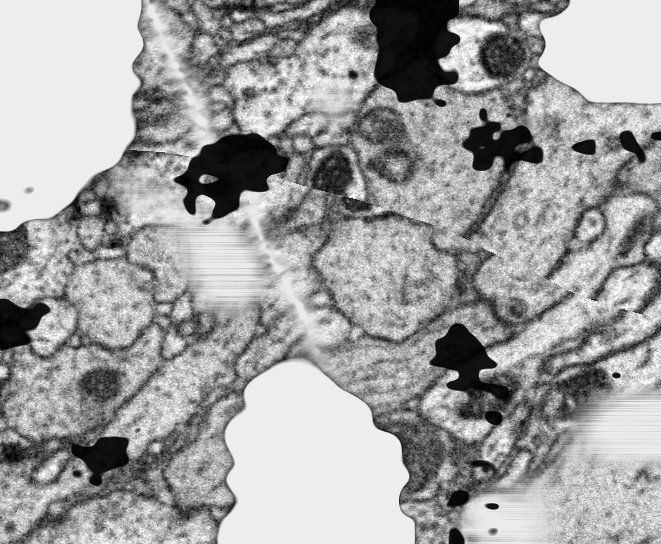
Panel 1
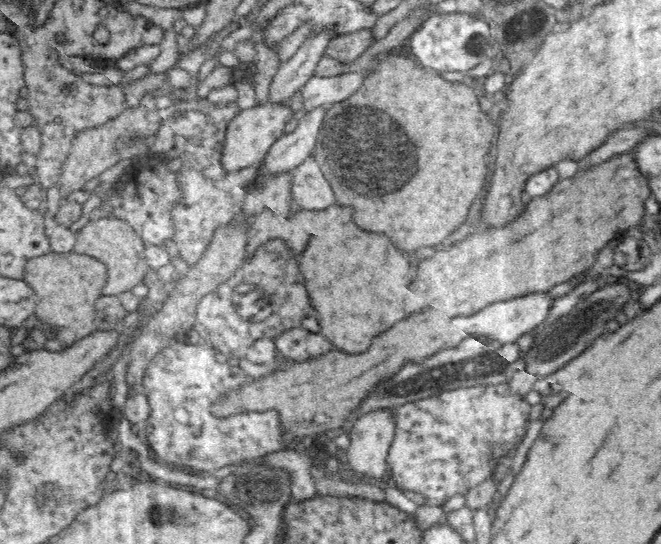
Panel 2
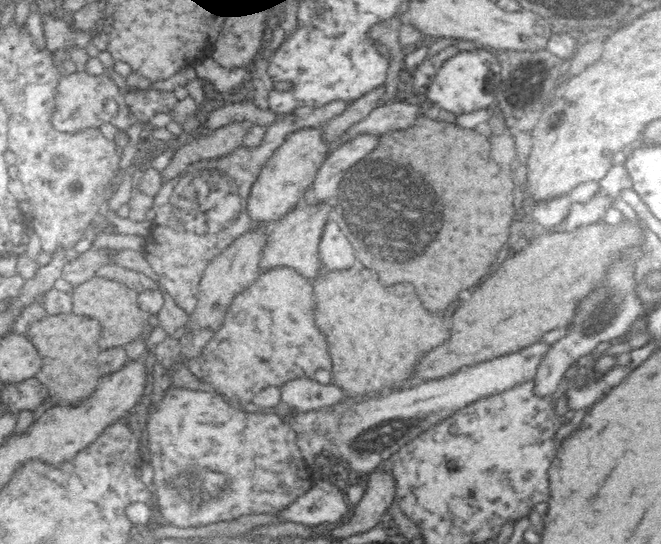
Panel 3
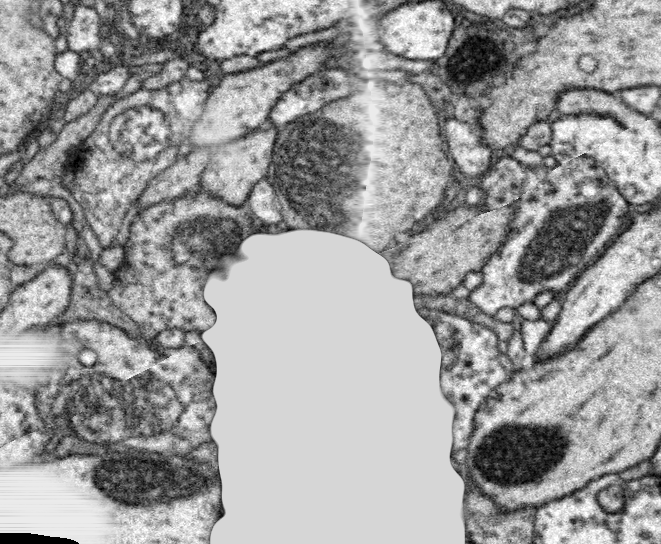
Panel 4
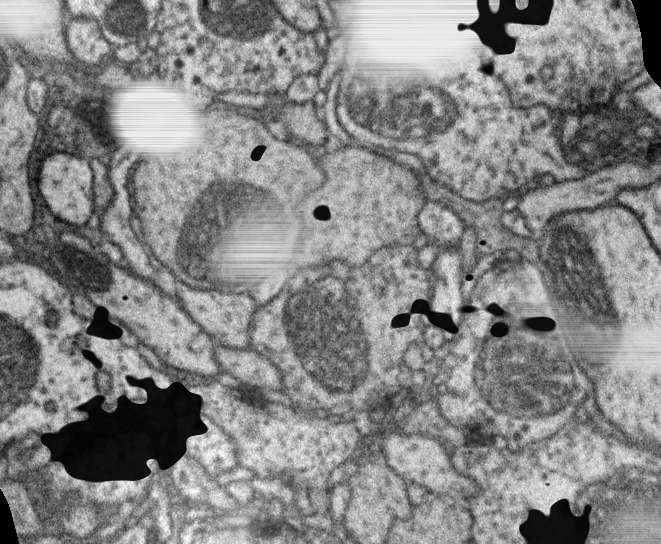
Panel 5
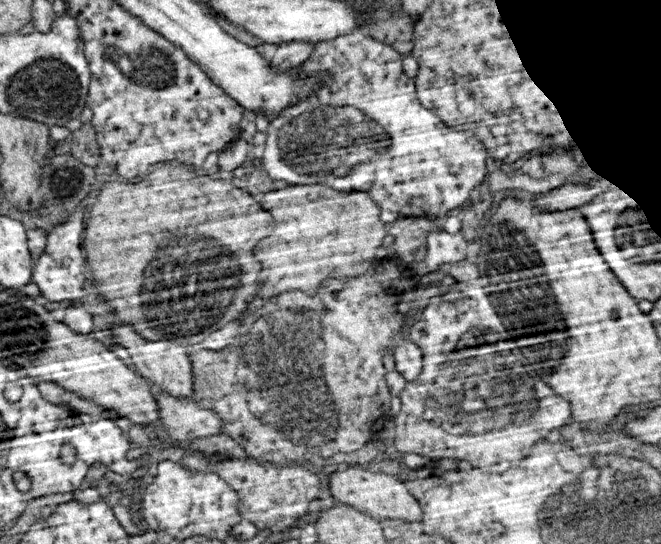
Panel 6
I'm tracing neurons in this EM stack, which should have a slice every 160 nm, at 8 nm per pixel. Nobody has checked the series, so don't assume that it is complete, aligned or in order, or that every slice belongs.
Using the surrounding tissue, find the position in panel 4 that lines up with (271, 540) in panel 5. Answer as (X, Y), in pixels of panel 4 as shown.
(27, 120)

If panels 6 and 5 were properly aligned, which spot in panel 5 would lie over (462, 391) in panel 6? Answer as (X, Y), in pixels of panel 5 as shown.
(501, 361)

